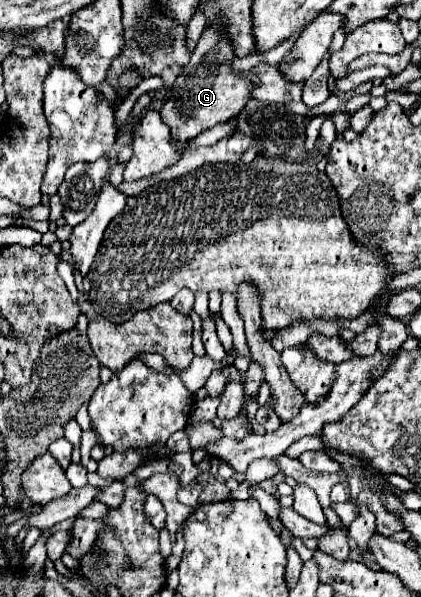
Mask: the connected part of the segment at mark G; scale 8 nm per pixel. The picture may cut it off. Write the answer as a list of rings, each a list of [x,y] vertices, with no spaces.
[[[220,23],[206,27],[190,57],[188,67],[184,67],[182,75],[176,79],[170,97],[160,111],[162,121],[172,131],[170,135],[176,151],[182,153],[186,145],[202,131],[234,119],[250,99],[250,91],[256,85],[256,79],[238,77],[232,69],[234,59],[236,55],[232,51],[232,43],[228,43],[224,27]]]

